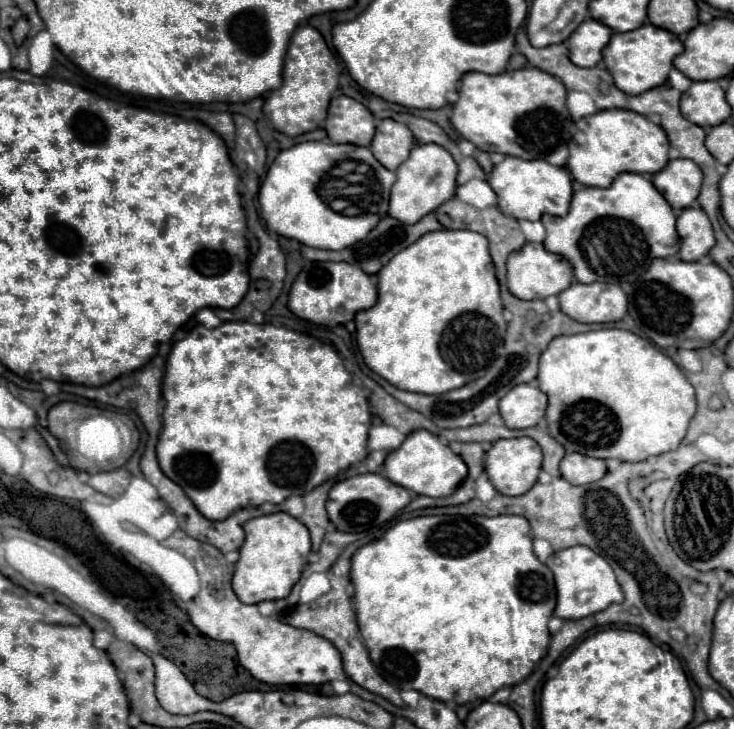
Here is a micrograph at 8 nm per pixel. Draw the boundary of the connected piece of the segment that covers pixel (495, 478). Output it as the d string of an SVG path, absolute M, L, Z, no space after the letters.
M521 436L511 440L497 440L485 454L485 472L497 492L505 496L519 496L525 494L535 482L541 470L541 446L533 438Z

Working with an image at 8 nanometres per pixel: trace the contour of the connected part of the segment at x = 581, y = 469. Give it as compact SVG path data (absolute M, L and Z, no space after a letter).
M565 454L565 458L561 460L561 476L571 482L571 484L589 484L595 482L599 478L603 478L603 474L607 472L605 460L599 458L589 458L585 454Z

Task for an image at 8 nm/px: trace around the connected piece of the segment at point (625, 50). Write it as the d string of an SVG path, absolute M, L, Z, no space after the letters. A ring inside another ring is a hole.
M647 22L637 30L613 34L609 46L603 50L603 62L619 90L627 94L643 94L667 82L669 70L673 68L673 58L681 52L683 44L675 34L669 34L669 30L661 30Z

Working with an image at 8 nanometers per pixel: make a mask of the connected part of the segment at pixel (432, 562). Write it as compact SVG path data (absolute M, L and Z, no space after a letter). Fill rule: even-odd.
M421 516L411 520L401 520L391 526L381 540L373 540L361 546L351 558L351 582L354 586L354 610L356 611L359 636L367 644L371 662L379 670L379 674L397 686L413 686L413 690L423 692L429 698L449 702L449 704L469 704L475 700L487 700L503 686L515 686L525 680L533 664L543 658L547 652L551 634L547 630L547 622L555 610L555 582L551 570L539 562L533 554L531 546L531 526L523 516Z

